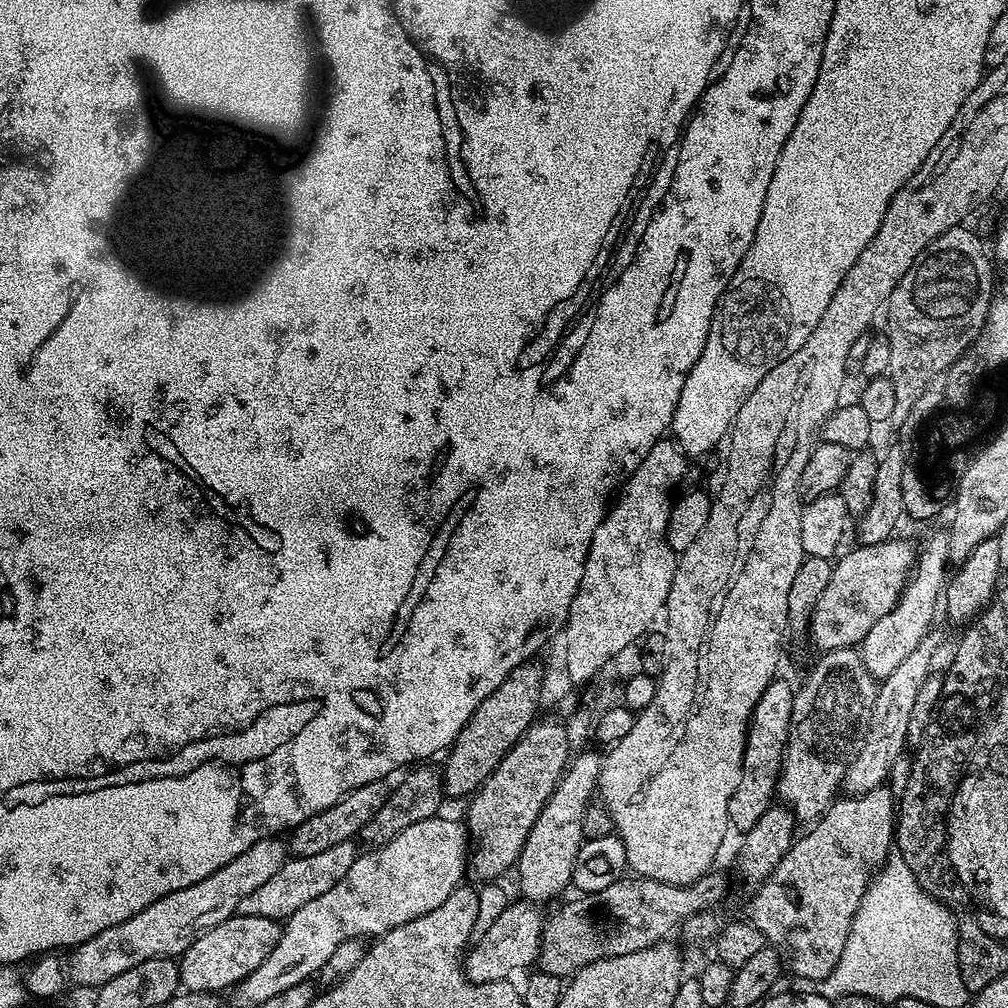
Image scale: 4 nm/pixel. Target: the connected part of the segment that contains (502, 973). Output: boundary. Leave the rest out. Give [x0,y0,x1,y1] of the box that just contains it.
[463,899,545,984]

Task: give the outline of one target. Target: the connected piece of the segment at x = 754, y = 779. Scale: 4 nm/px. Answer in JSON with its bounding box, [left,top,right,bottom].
[728,678,793,832]

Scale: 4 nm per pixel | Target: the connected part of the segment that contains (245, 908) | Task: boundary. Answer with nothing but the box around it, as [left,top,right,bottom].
[238,840,358,922]

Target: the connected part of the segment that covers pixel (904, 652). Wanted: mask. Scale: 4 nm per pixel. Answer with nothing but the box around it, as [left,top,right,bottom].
[858,530,950,680]

